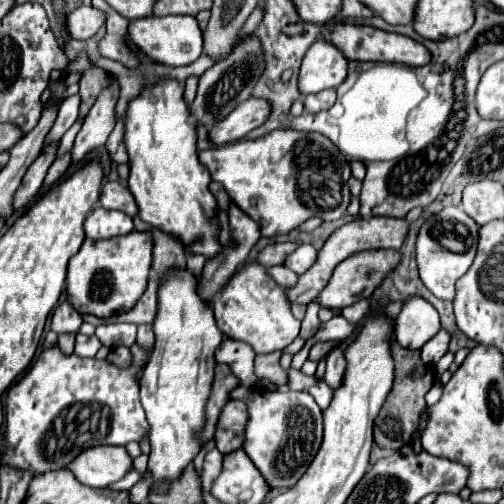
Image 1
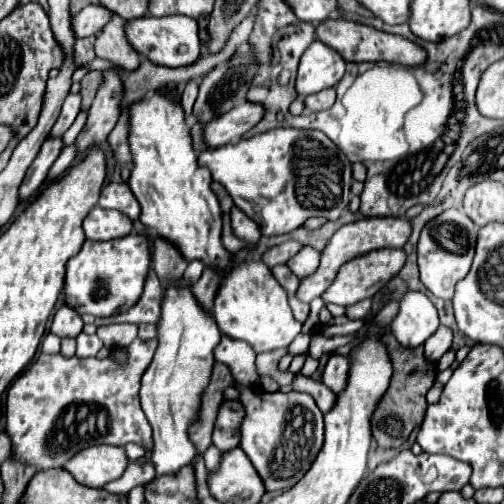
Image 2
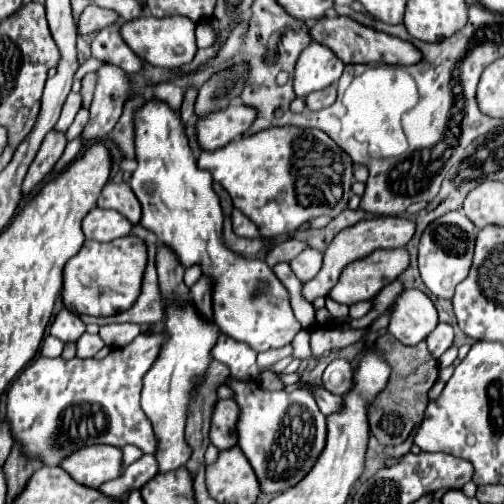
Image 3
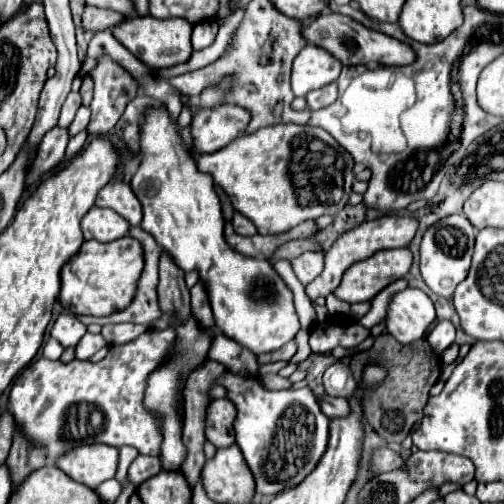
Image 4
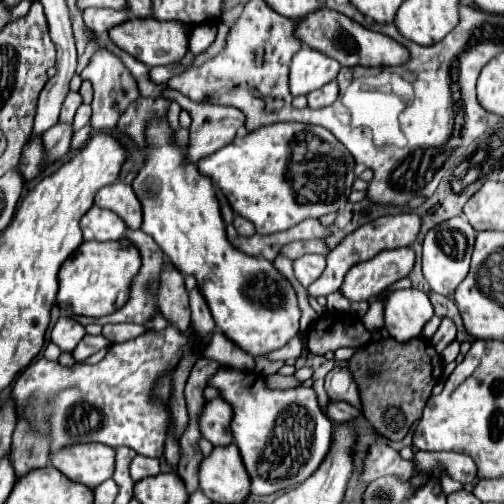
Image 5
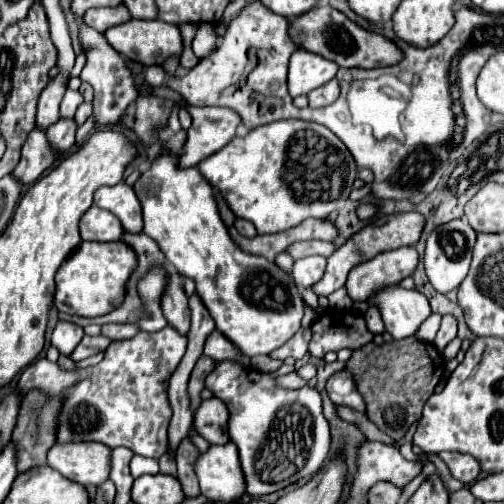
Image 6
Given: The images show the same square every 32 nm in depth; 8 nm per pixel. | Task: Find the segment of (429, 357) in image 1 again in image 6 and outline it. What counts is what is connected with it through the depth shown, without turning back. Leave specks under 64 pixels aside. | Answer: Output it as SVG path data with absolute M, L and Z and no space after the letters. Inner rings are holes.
M450 314L442 316L440 330L438 330L436 338L434 338L434 346L442 352L442 350L446 348L446 344L448 344L452 338L456 338L456 330L458 330L456 318L450 316Z

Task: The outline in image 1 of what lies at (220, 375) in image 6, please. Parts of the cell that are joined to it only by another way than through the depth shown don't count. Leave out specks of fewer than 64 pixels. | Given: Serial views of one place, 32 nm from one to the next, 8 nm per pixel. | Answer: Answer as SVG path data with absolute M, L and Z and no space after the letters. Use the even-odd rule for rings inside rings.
M250 392L242 450L270 488L292 488L308 470L322 444L322 410L306 392Z

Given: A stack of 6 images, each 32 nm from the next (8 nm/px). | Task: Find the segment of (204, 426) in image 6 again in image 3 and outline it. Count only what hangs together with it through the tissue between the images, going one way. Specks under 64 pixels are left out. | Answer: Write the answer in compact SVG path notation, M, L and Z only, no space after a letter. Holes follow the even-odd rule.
M232 398L218 400L214 404L208 436L218 450L236 446L236 420L238 420L238 406Z

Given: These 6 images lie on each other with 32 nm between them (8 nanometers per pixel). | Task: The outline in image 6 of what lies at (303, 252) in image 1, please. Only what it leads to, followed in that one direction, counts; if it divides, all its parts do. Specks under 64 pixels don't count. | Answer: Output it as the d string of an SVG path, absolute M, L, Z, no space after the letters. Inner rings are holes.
M306 256L294 262L292 268L292 276L296 280L296 284L300 284L302 288L310 288L314 286L318 280L322 280L326 270L326 258L322 256Z

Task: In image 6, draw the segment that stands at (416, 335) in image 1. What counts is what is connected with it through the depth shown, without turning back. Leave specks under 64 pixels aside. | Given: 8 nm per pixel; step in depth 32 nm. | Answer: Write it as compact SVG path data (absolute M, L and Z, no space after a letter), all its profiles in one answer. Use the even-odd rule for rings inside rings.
M400 286L380 288L368 302L380 310L386 332L394 340L414 336L418 326L432 314L424 294L418 290L404 290Z

